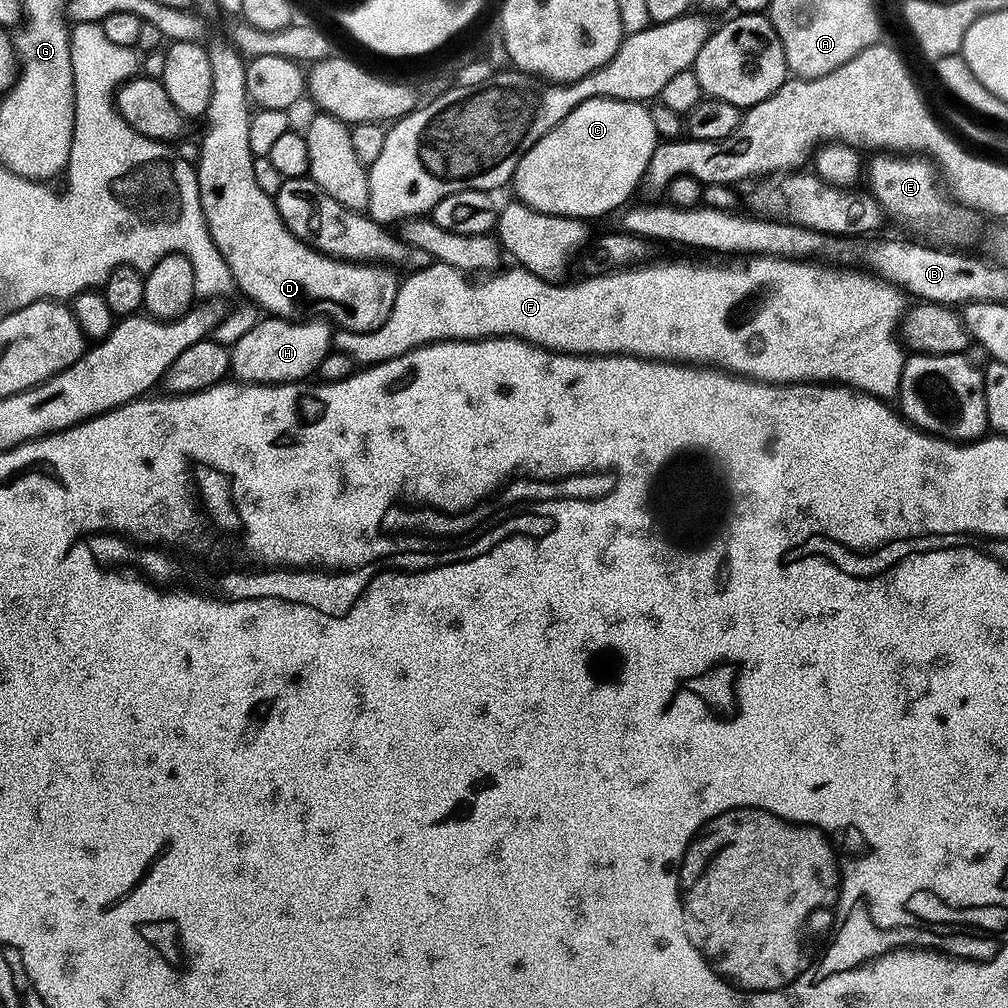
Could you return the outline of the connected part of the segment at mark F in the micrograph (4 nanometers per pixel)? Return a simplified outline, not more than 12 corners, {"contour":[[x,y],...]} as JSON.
{"contour":[[808,258],[403,277],[400,352],[514,336],[895,397],[905,293]]}

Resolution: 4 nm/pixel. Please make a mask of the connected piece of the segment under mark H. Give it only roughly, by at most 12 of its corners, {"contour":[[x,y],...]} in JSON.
{"contour":[[260,318],[230,348],[245,384],[307,381],[333,351],[323,318]]}

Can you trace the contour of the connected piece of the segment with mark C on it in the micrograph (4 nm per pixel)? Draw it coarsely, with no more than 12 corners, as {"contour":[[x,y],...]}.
{"contour":[[587,100],[526,150],[515,199],[592,222],[648,175],[654,122]]}

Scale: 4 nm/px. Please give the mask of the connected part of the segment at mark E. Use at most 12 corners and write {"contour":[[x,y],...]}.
{"contour":[[876,154],[866,188],[891,219],[954,239],[973,213],[933,161]]}

